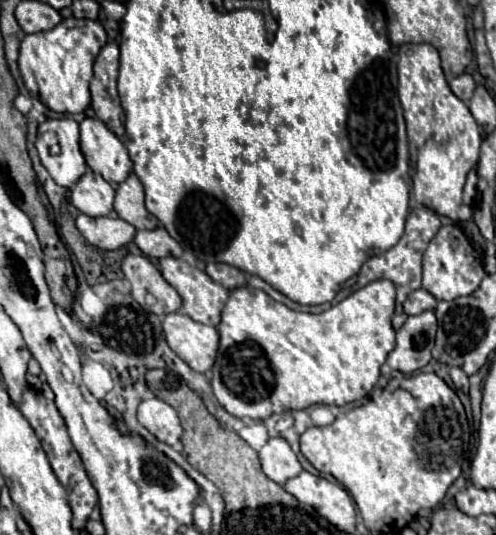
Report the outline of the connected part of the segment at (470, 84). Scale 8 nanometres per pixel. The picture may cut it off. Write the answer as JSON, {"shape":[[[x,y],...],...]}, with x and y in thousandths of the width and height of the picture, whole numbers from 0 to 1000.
{"shape":[[[929,138],[929,142],[913,146],[905,153],[905,161],[909,161],[913,176],[921,183],[929,183],[933,191],[946,191],[946,183],[954,179],[954,168],[958,168],[958,153],[954,153],[954,146],[946,138]]]}

